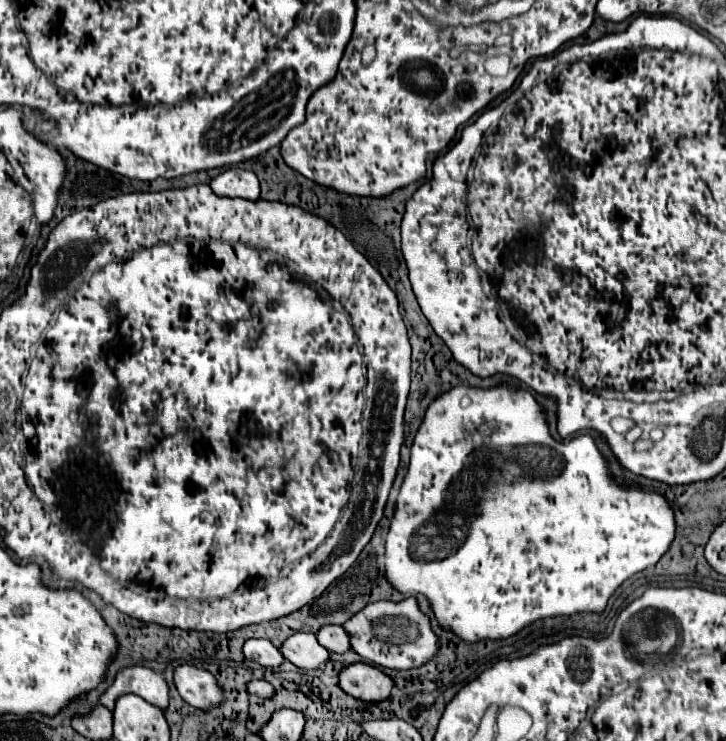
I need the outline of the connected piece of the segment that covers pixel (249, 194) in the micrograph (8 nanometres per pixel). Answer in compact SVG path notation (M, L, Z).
M228 169L210 183L216 195L226 197L242 197L242 199L258 199L260 197L260 183L252 171L246 169Z

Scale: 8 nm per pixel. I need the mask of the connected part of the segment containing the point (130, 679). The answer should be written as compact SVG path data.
M126 667L116 675L114 685L102 695L100 703L104 707L108 707L110 711L116 705L116 699L122 695L140 695L144 701L148 701L150 705L166 711L168 709L168 683L164 679L164 675L154 673L152 669L146 667Z

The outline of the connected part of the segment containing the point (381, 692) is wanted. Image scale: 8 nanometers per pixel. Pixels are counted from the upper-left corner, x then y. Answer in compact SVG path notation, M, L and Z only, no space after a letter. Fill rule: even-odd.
M354 663L342 669L340 687L360 701L380 703L390 697L394 681L374 665Z

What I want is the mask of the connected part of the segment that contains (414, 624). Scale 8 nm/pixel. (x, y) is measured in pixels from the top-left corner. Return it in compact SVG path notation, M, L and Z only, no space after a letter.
M408 597L396 603L394 601L370 603L350 621L346 621L344 629L350 633L352 649L360 657L388 669L422 667L440 649L440 639L432 631L430 617L420 611L416 597Z

